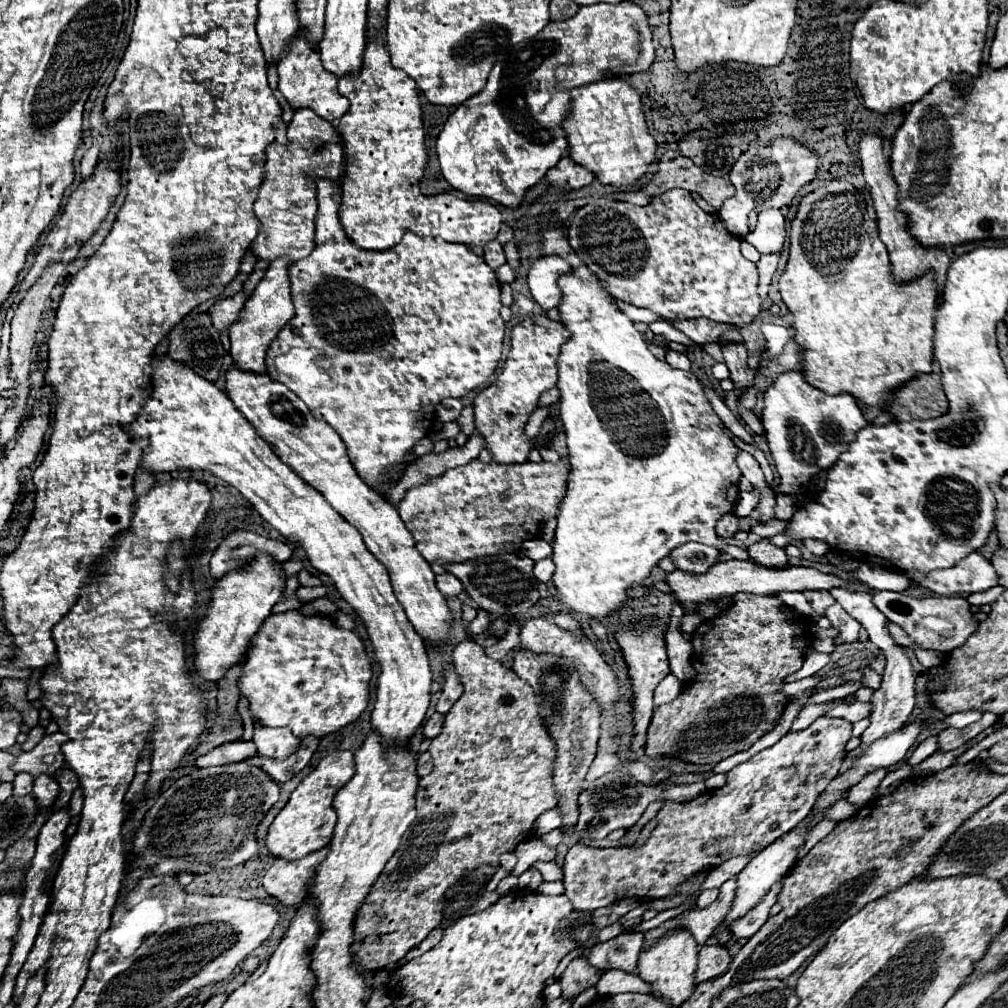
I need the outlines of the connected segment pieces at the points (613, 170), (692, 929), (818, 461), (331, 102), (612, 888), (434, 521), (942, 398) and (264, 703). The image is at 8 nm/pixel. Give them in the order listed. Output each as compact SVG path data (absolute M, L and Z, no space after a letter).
M606 74L602 82L570 90L570 100L570 114L562 120L562 128L566 128L570 158L576 164L614 188L630 188L648 174L648 166L656 162L658 144L648 132L640 94L632 84Z
M736 876L726 880L722 886L720 886L720 896L714 904L706 906L706 908L692 908L688 912L682 912L680 916L676 918L670 918L668 922L660 924L658 928L652 928L646 932L646 940L644 940L644 946L652 946L658 938L662 938L664 934L672 932L672 928L686 928L696 944L704 944L706 938L714 932L714 926L718 926L718 918L722 918L722 914L726 914L726 910L730 908L730 902L734 900L734 882L736 882Z
M784 372L776 378L774 386L770 386L764 394L764 410L762 410L762 424L766 428L766 440L776 462L780 474L780 490L786 494L796 494L800 488L820 470L828 470L834 466L838 456L846 450L846 446L856 438L856 432L864 428L868 422L864 420L860 408L856 406L850 394L830 396L818 388L806 384L802 372Z
M298 32L298 36L290 44L290 50L282 58L282 62L278 66L278 78L280 78L278 90L282 92L286 102L292 106L292 110L310 108L320 118L332 122L332 120L340 120L346 114L346 110L350 108L348 98L344 98L338 92L338 78L334 78L334 74L322 70L322 62L318 58L318 52L310 50L302 32Z
M820 716L806 730L790 732L772 748L766 748L752 756L748 762L738 764L730 770L728 782L724 788L714 792L704 792L698 798L676 804L668 802L660 812L660 824L652 830L652 836L642 848L590 848L576 844L570 848L564 860L564 894L572 902L576 910L596 910L602 906L610 906L624 898L666 898L676 892L676 888L700 872L708 872L732 856L748 856L752 852L760 852L770 842L790 832L798 822L802 822L812 806L816 796L828 786L832 778L836 778L842 760L846 758L846 744L852 738L850 722L844 718Z
M560 458L558 464L552 462L524 462L522 466L506 464L482 464L472 460L466 466L448 470L444 476L434 478L428 484L408 490L406 498L398 506L398 514L406 528L416 540L416 550L426 558L428 564L446 564L446 562L464 562L482 556L498 554L516 554L522 550L524 540L532 540L540 534L540 520L546 514L556 514L566 490L568 478L568 458Z
M934 362L934 370L930 374L920 374L906 386L894 392L894 402L888 404L888 410L898 420L928 420L946 414L948 398L942 390L938 364Z
M288 610L266 618L242 664L238 688L240 696L250 702L248 710L252 718L256 718L262 726L288 726L298 738L324 738L340 732L344 726L362 716L370 700L370 678L372 664L366 656L362 640L354 630L338 628L332 616L304 616L298 610Z

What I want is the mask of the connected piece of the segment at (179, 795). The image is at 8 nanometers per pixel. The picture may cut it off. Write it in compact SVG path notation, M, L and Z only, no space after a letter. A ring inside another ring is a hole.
M246 760L238 764L202 768L194 770L190 776L182 776L168 790L160 792L154 802L154 808L148 810L142 828L134 838L138 856L136 860L132 860L132 868L126 874L120 896L124 896L124 892L146 874L164 874L172 870L174 872L190 870L194 874L206 874L210 870L234 868L238 864L244 864L246 860L258 854L258 842L254 832L264 814L278 802L278 794L280 786L272 782L272 778L268 778L268 774L262 768L250 766Z

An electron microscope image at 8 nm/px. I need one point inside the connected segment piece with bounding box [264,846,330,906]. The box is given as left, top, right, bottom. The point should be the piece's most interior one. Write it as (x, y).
(287, 881)

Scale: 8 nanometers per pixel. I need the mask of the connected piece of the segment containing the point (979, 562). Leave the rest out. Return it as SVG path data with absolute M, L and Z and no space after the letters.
M974 552L966 556L958 566L948 570L934 570L934 574L928 574L926 578L914 576L914 580L940 594L940 596L954 596L954 594L972 594L972 592L984 592L998 584L998 576L994 574L992 564L980 554Z

